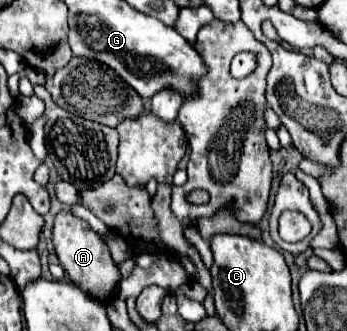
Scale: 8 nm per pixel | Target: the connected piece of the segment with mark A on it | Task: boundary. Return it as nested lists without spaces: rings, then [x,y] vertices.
[[[62,210],[56,216],[52,232],[54,232],[52,240],[54,240],[56,254],[60,258],[62,268],[68,272],[68,278],[72,280],[72,284],[76,284],[86,294],[92,294],[92,298],[96,298],[100,302],[106,302],[108,298],[112,298],[112,294],[116,292],[116,286],[120,282],[120,274],[118,274],[118,268],[114,266],[108,246],[90,228],[90,224],[86,220],[72,216],[70,210]]]

